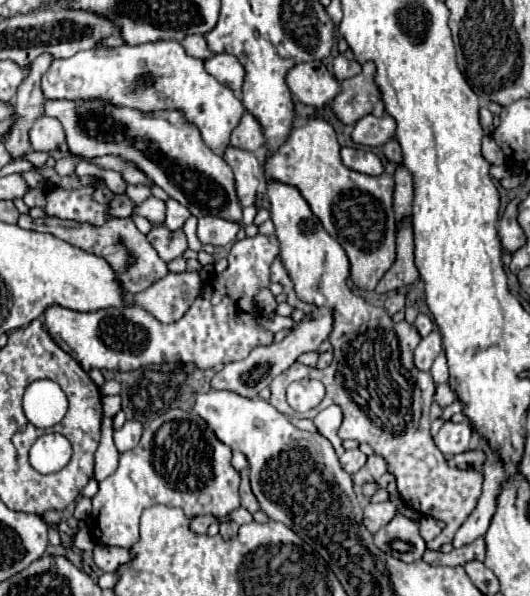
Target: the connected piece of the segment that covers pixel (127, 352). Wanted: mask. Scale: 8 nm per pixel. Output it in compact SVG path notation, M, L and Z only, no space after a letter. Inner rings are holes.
M256 235L236 241L228 253L228 267L222 273L212 273L200 295L194 299L190 309L182 315L182 319L174 323L160 323L154 315L150 315L140 305L126 307L106 307L98 311L72 311L60 305L52 305L44 313L44 325L52 339L72 355L84 371L90 369L112 369L112 371L134 371L150 363L192 363L198 369L216 369L230 361L240 361L248 357L248 353L258 345L270 345L274 341L274 333L266 331L260 325L260 315L254 303L256 293L262 287L270 287L270 265L278 255L278 239L274 235Z

